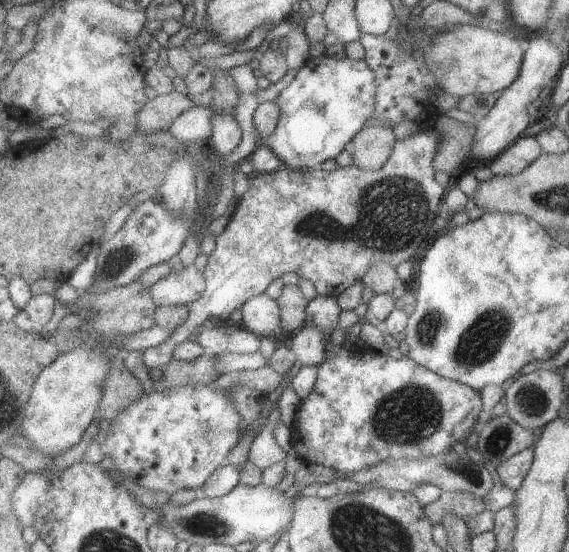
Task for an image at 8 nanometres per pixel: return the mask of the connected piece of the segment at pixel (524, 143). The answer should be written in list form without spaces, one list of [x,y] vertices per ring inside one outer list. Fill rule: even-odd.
[[[535,137],[519,138],[490,164],[494,175],[518,175],[543,154]]]

